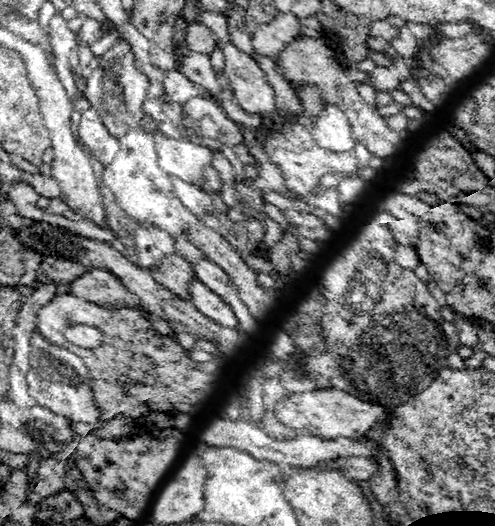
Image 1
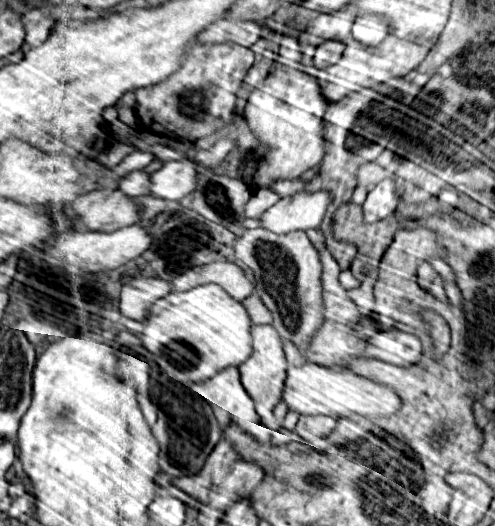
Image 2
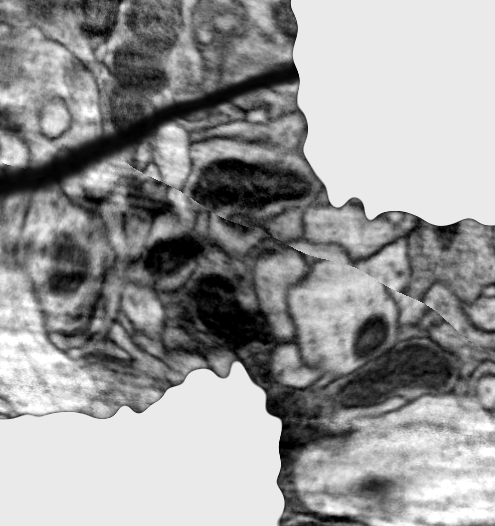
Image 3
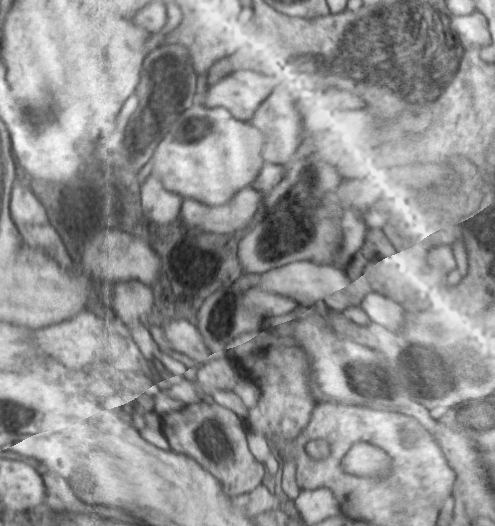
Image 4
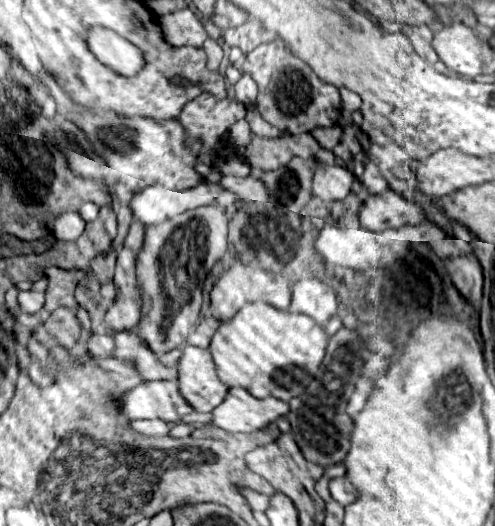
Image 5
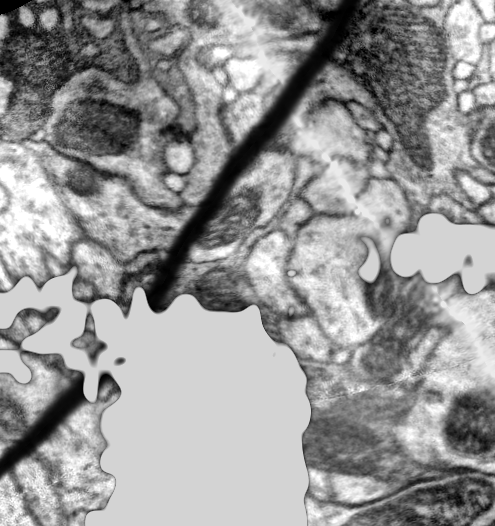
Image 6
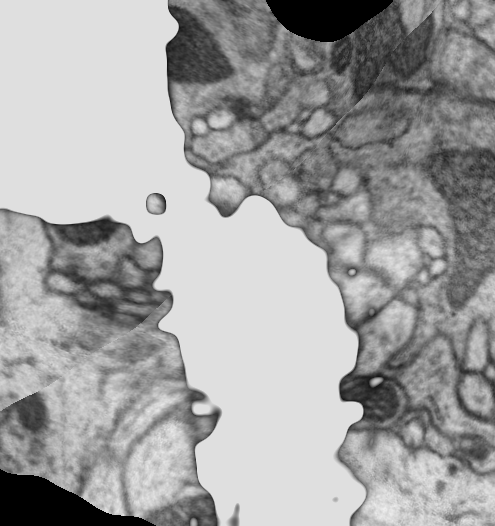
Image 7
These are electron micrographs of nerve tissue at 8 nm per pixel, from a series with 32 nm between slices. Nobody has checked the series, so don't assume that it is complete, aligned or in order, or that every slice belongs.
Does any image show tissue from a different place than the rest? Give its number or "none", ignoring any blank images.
1

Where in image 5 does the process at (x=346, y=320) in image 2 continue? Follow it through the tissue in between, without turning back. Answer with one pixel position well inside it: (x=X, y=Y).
(x=125, y=313)

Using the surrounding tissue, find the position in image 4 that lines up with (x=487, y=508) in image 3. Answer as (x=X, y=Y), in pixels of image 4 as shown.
(x=25, y=29)

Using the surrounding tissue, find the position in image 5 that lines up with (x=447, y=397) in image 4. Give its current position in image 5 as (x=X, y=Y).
(x=40, y=132)

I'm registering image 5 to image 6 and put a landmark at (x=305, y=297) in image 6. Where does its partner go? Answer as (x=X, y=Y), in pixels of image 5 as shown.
(x=277, y=312)

